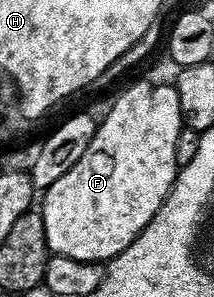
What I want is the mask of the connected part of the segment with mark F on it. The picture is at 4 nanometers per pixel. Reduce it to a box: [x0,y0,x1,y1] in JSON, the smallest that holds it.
[39,80,182,262]

